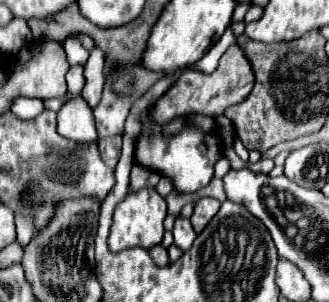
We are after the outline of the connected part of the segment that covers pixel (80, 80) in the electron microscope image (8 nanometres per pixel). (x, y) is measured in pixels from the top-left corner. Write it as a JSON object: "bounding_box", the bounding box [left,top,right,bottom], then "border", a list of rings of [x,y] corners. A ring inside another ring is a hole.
{"bounding_box":[67,67,85,95],"border":[[[71,67],[67,73],[67,85],[69,85],[69,93],[77,95],[81,93],[83,85],[85,85],[85,77],[83,77],[83,67]]]}

